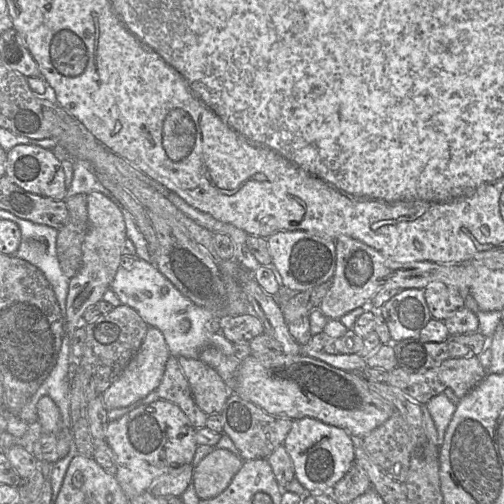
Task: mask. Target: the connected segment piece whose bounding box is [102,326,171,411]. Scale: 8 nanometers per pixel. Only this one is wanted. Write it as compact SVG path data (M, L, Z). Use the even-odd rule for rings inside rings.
M148 326L145 338L137 354L112 385L102 394L102 401L106 410L130 406L155 391L162 381L166 363L170 356L162 332L155 327Z

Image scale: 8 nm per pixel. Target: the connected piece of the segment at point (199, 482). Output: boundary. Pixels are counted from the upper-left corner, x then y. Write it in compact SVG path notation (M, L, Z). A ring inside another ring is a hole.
M216 448L194 468L191 484L200 500L220 495L238 473L244 460L230 450Z

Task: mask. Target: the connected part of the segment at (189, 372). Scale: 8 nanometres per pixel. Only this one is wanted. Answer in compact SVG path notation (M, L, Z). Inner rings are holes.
M181 356L178 361L198 407L206 415L221 414L232 392L218 372L200 359Z

